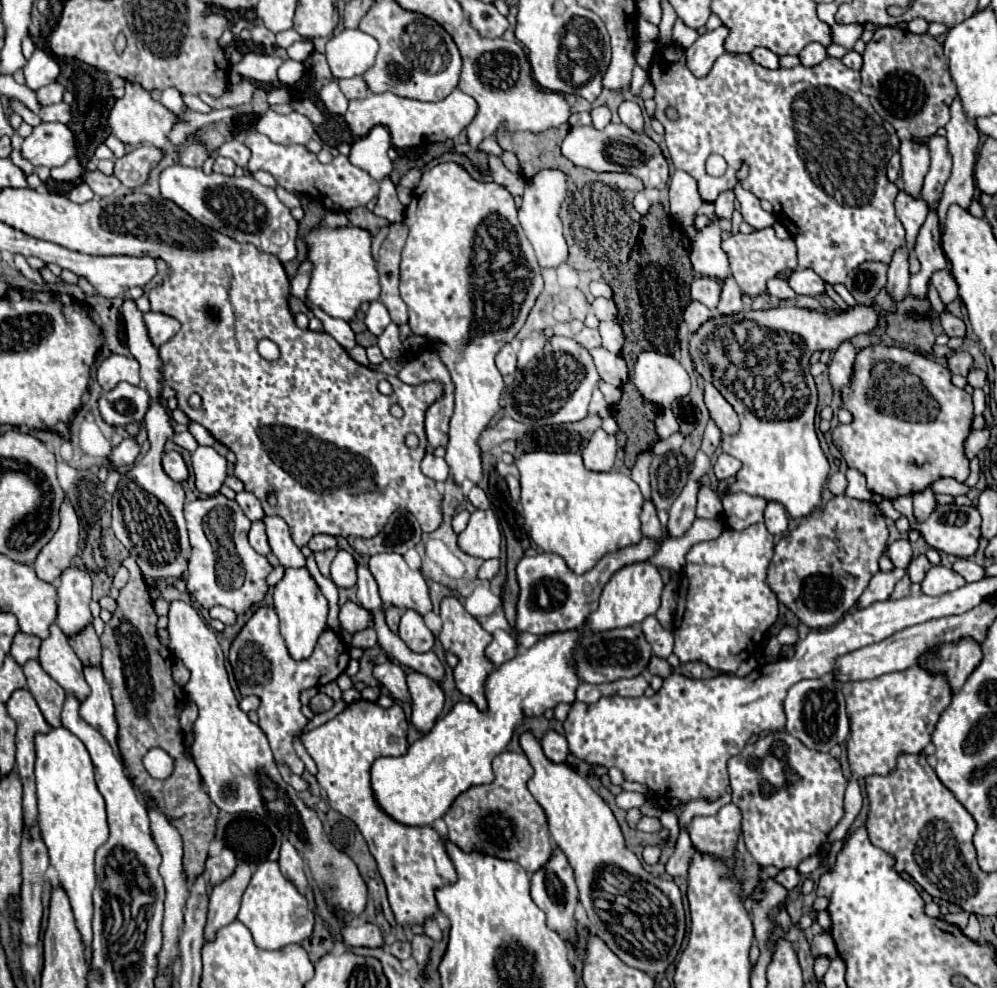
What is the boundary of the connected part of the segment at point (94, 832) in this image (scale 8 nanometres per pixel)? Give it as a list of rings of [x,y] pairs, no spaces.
[[[52,728],[48,734],[36,736],[36,796],[38,796],[38,826],[42,832],[42,840],[48,848],[50,866],[58,872],[58,886],[64,888],[64,892],[70,898],[76,926],[82,934],[86,960],[90,964],[92,960],[92,892],[96,886],[94,878],[94,852],[108,840],[108,824],[106,824],[106,810],[104,810],[104,798],[96,788],[94,782],[94,766],[92,760],[84,748],[84,744],[66,728]]]

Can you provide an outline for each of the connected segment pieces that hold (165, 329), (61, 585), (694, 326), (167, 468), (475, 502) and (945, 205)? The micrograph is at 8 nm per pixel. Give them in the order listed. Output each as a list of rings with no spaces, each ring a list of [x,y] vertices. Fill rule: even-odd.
[[[146,312],[144,326],[148,330],[148,338],[152,338],[152,342],[156,342],[156,348],[160,348],[164,342],[168,342],[180,330],[178,320],[170,318],[166,314],[158,314],[158,312]]]
[[[68,568],[62,572],[60,580],[56,582],[56,588],[58,588],[56,624],[68,638],[72,638],[92,622],[92,614],[88,608],[92,582],[88,572]]]
[[[690,302],[690,306],[684,310],[683,318],[688,324],[688,330],[694,334],[704,322],[708,322],[708,318],[712,318],[712,312],[700,302]]]
[[[166,452],[162,458],[162,466],[164,466],[164,472],[176,482],[184,482],[188,478],[188,468],[178,452]]]
[[[474,486],[474,488],[470,490],[468,500],[470,500],[470,502],[472,502],[472,506],[474,506],[474,508],[478,508],[478,510],[488,510],[488,508],[490,508],[490,502],[488,502],[486,492],[484,492],[482,488],[478,488],[478,486]]]
[[[956,98],[950,106],[950,122],[946,124],[946,138],[948,138],[948,152],[952,156],[952,174],[944,186],[944,196],[938,204],[938,218],[940,218],[940,234],[944,232],[944,218],[952,204],[958,204],[960,208],[968,210],[970,202],[974,200],[974,162],[976,162],[976,148],[978,148],[978,130],[976,126],[964,116],[964,110],[960,106],[960,100]]]

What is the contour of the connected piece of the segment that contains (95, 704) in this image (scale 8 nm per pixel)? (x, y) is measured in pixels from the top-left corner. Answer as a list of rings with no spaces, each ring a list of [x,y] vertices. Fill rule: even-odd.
[[[84,668],[84,676],[90,686],[90,696],[80,704],[80,716],[110,742],[110,746],[114,748],[114,754],[122,760],[116,744],[118,722],[114,716],[110,686],[104,680],[100,668]]]

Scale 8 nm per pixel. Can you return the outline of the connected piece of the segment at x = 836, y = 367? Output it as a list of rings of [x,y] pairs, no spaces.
[[[842,342],[838,346],[838,350],[834,352],[832,356],[832,362],[830,362],[830,384],[832,384],[832,390],[834,390],[834,396],[840,398],[842,394],[842,388],[850,384],[852,380],[852,366],[854,366],[854,356],[856,356],[856,350],[852,346],[852,342]]]

